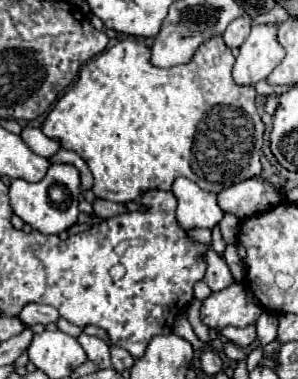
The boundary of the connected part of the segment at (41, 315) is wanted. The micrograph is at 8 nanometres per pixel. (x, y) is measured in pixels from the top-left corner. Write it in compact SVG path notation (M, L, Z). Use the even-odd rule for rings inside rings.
M26 304L18 318L26 324L26 326L32 326L32 324L50 324L50 322L56 322L58 320L58 310L54 306L48 306L48 304Z

